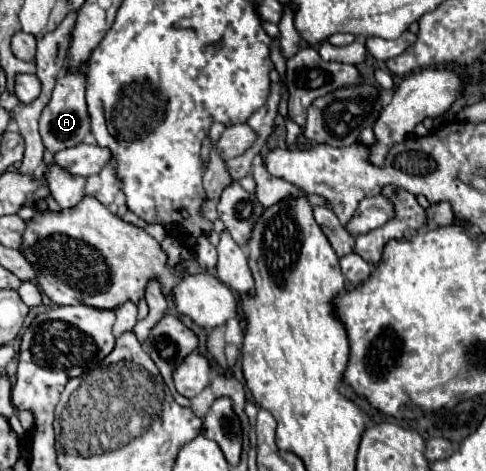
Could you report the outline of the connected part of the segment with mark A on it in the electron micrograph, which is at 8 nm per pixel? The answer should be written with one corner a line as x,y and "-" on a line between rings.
84,72
64,74
62,78
56,80
52,100
42,110
42,118
40,118
40,136
50,154
78,146
84,140
84,136
90,132
90,118
88,118
86,100
84,100
84,86
86,86

